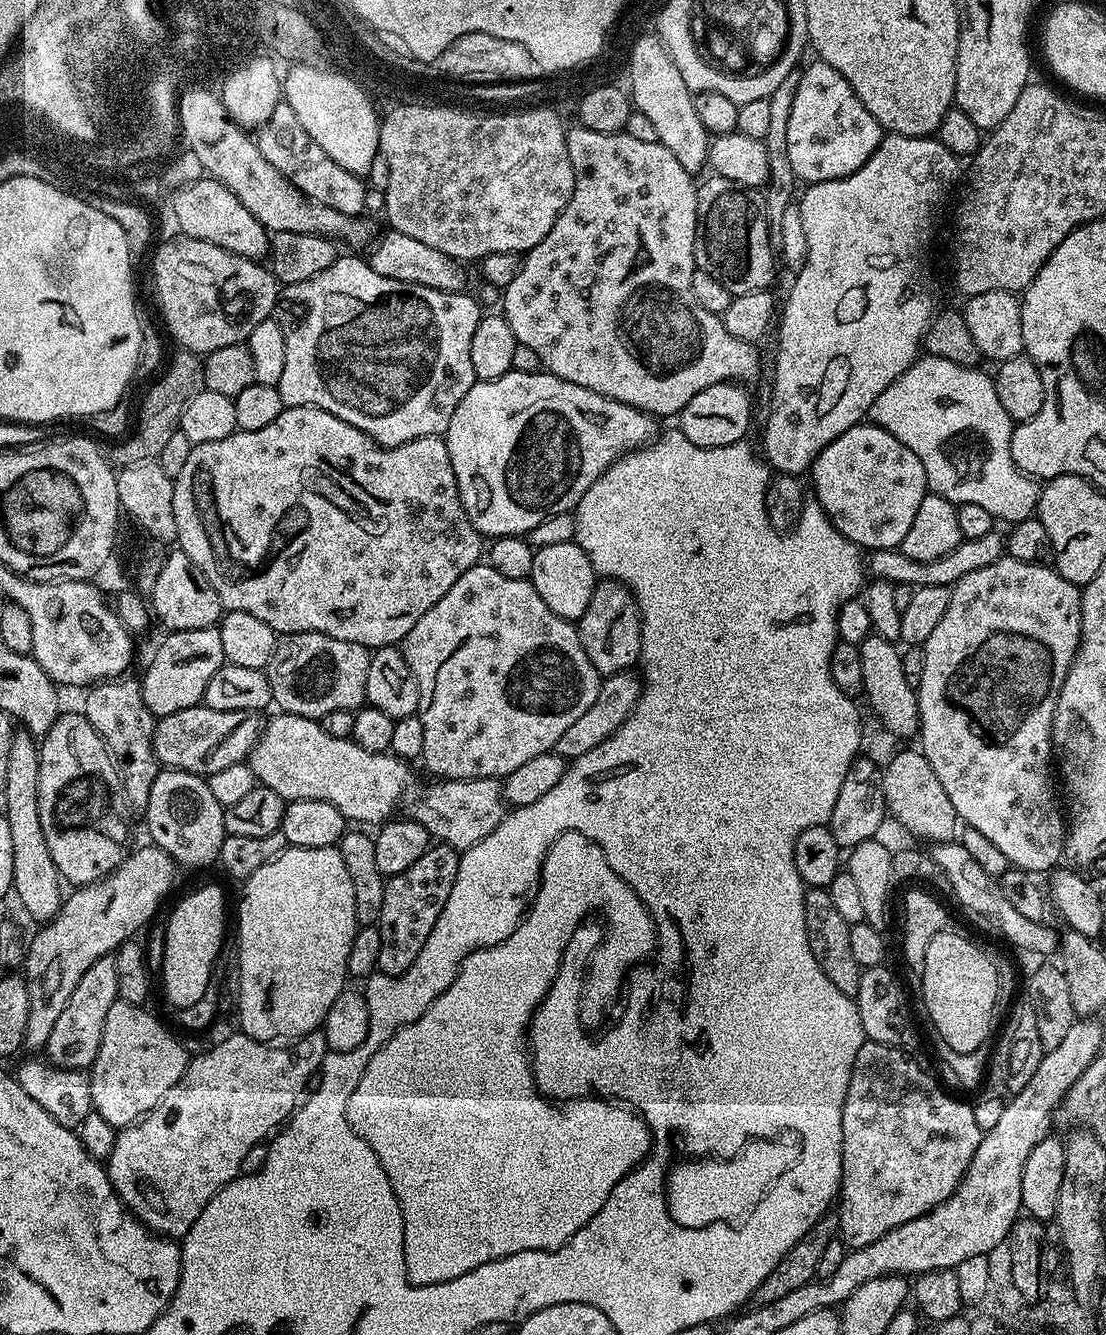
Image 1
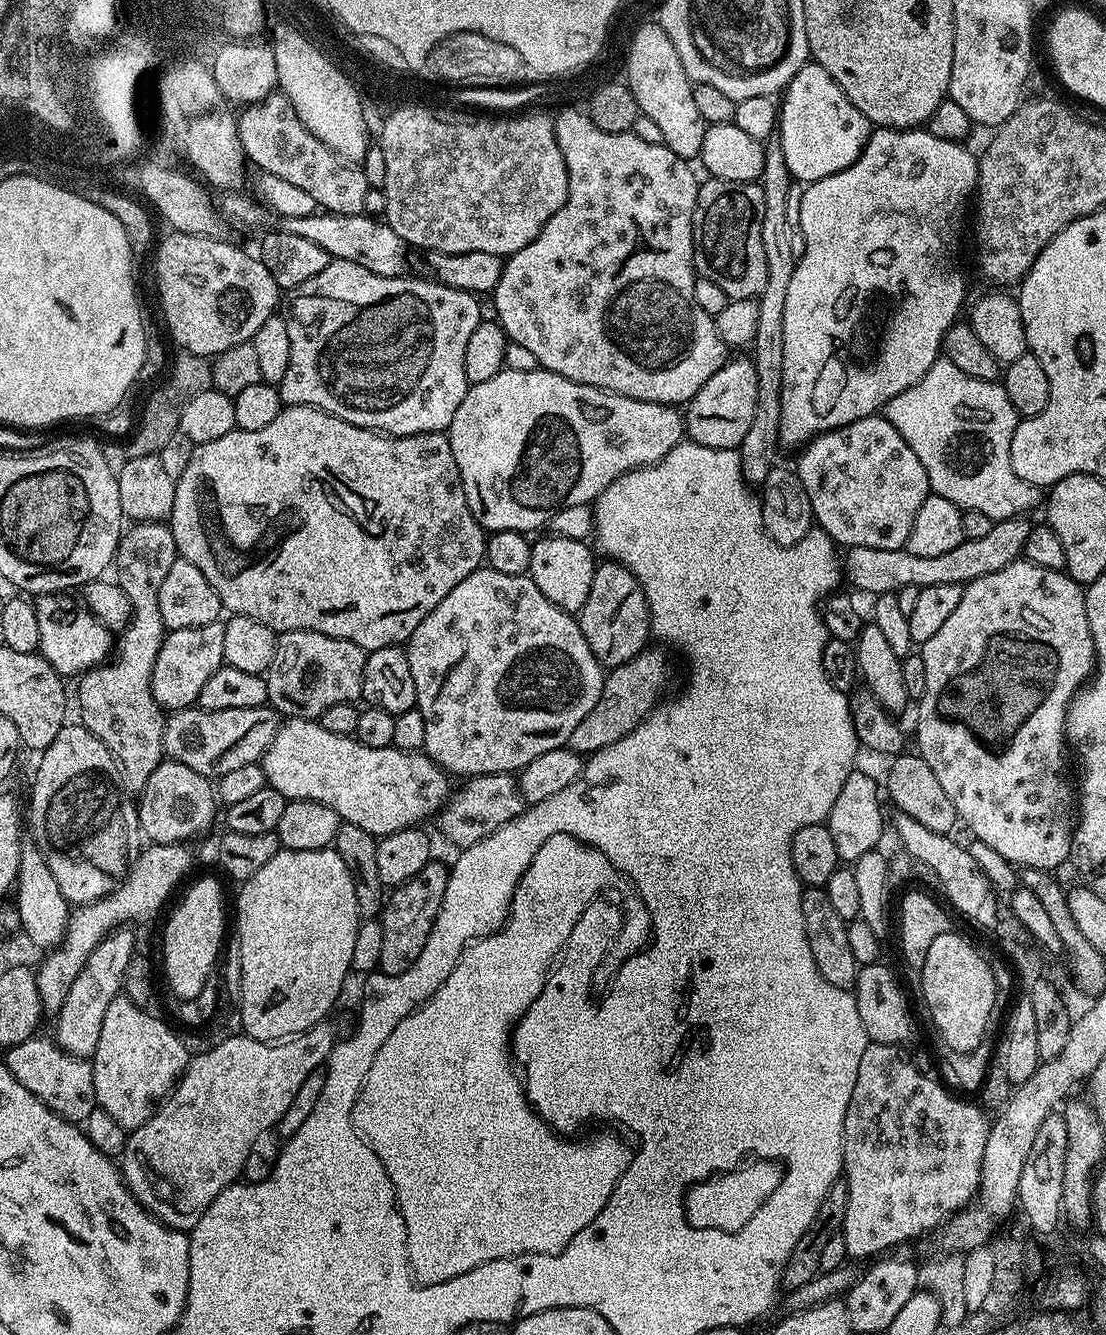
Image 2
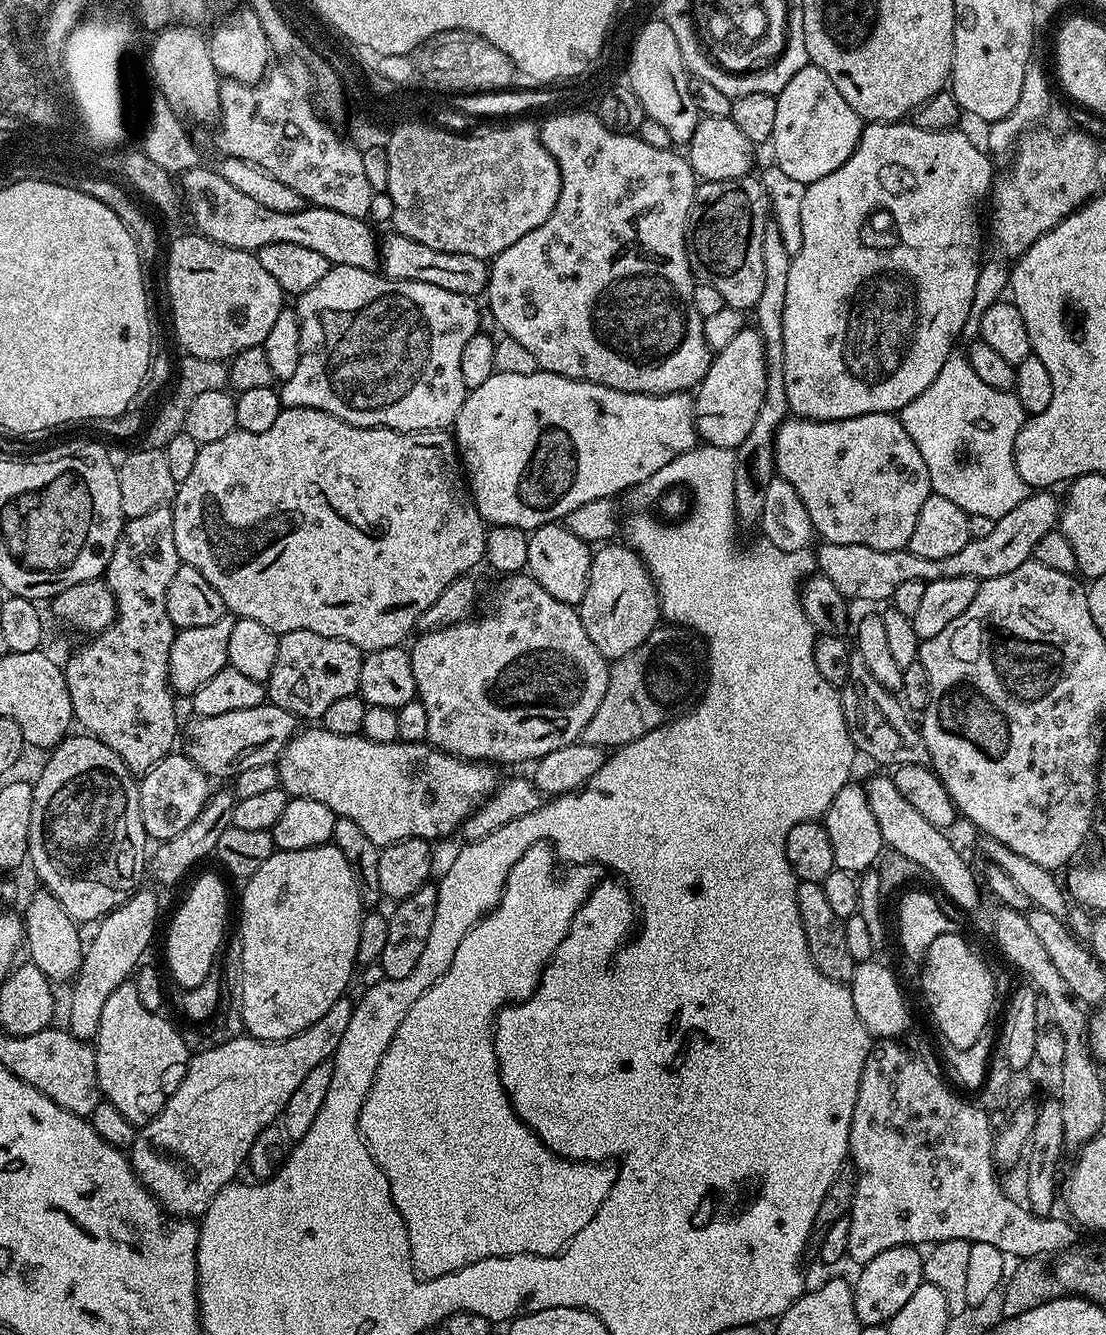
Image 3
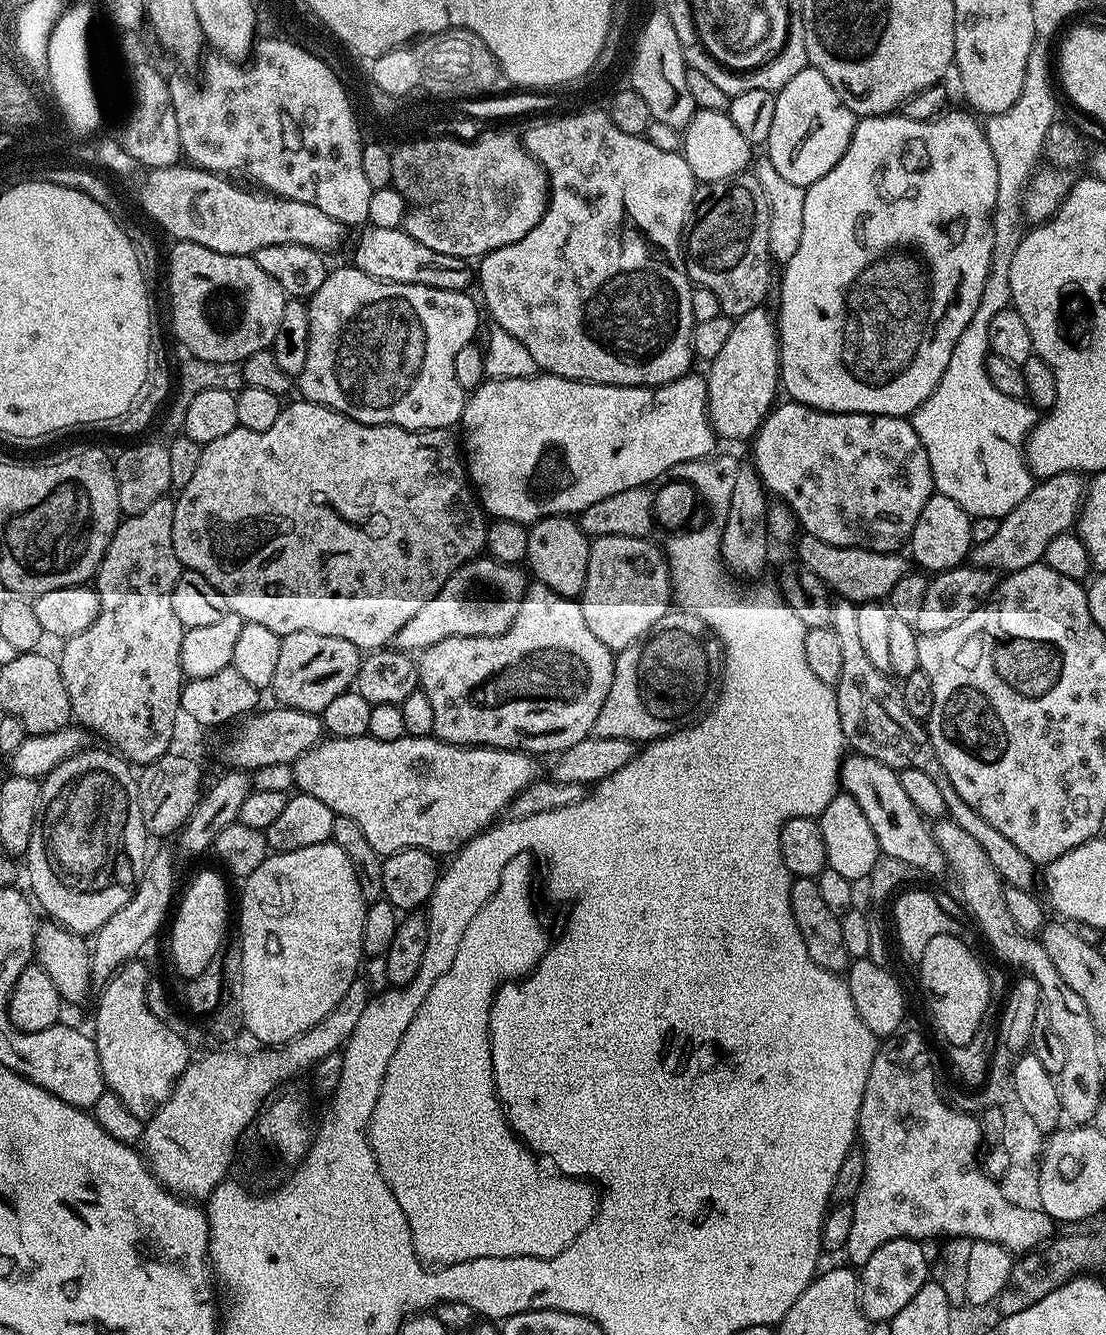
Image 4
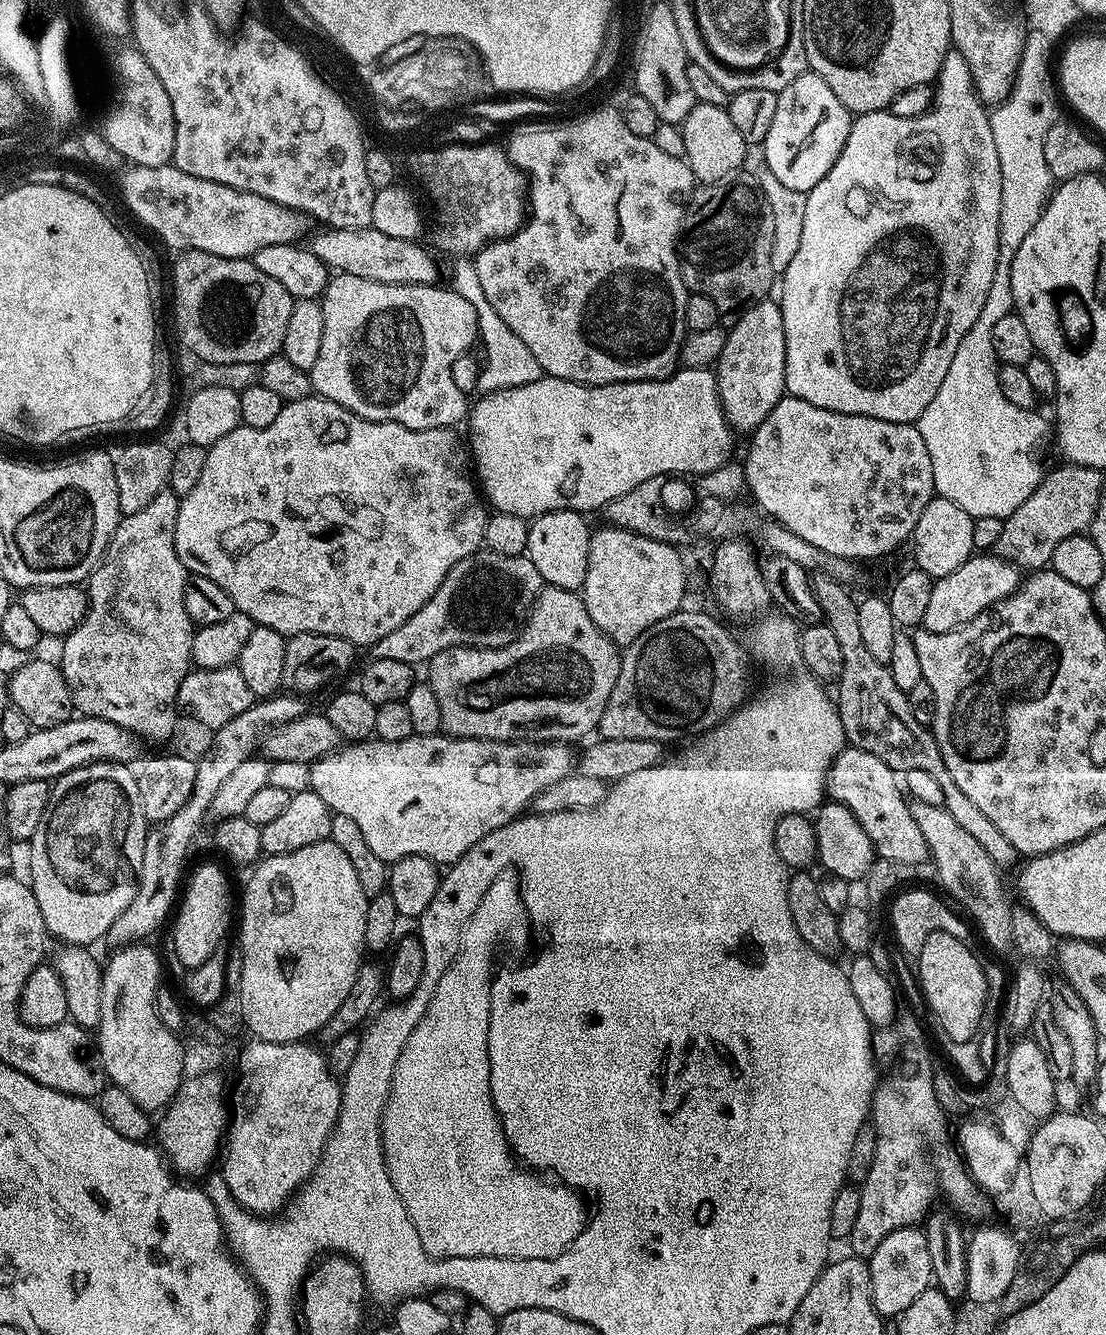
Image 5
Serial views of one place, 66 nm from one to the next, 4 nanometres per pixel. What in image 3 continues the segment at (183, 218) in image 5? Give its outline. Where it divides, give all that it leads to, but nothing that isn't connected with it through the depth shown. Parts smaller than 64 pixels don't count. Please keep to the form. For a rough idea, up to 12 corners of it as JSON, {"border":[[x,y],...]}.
{"border":[[199,166],[178,180],[199,235],[255,253],[294,242],[375,269],[378,236],[338,210],[267,208]]}

